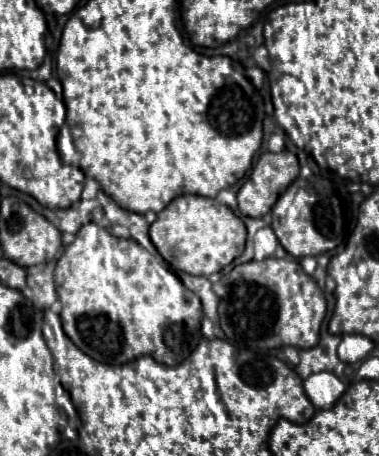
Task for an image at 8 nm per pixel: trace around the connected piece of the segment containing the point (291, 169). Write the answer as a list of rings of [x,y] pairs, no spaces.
[[[289,150],[279,154],[265,152],[259,156],[257,164],[251,170],[249,180],[237,192],[239,212],[251,218],[263,218],[279,194],[299,176],[297,156]]]

